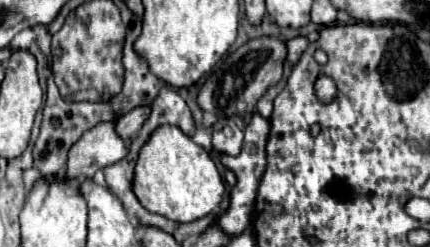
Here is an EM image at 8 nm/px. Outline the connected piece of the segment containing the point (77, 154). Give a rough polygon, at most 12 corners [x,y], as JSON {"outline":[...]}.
{"outline":[[115,121],[83,133],[71,147],[67,177],[91,177],[121,161],[129,139]]}

